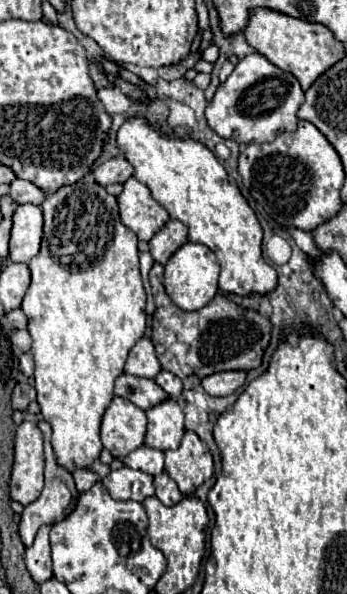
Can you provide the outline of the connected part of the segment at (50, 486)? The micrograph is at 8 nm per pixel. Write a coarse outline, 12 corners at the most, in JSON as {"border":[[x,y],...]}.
{"border":[[49,423],[45,439],[45,487],[21,513],[25,547],[41,525],[63,521],[77,505],[73,473],[57,463]]}

